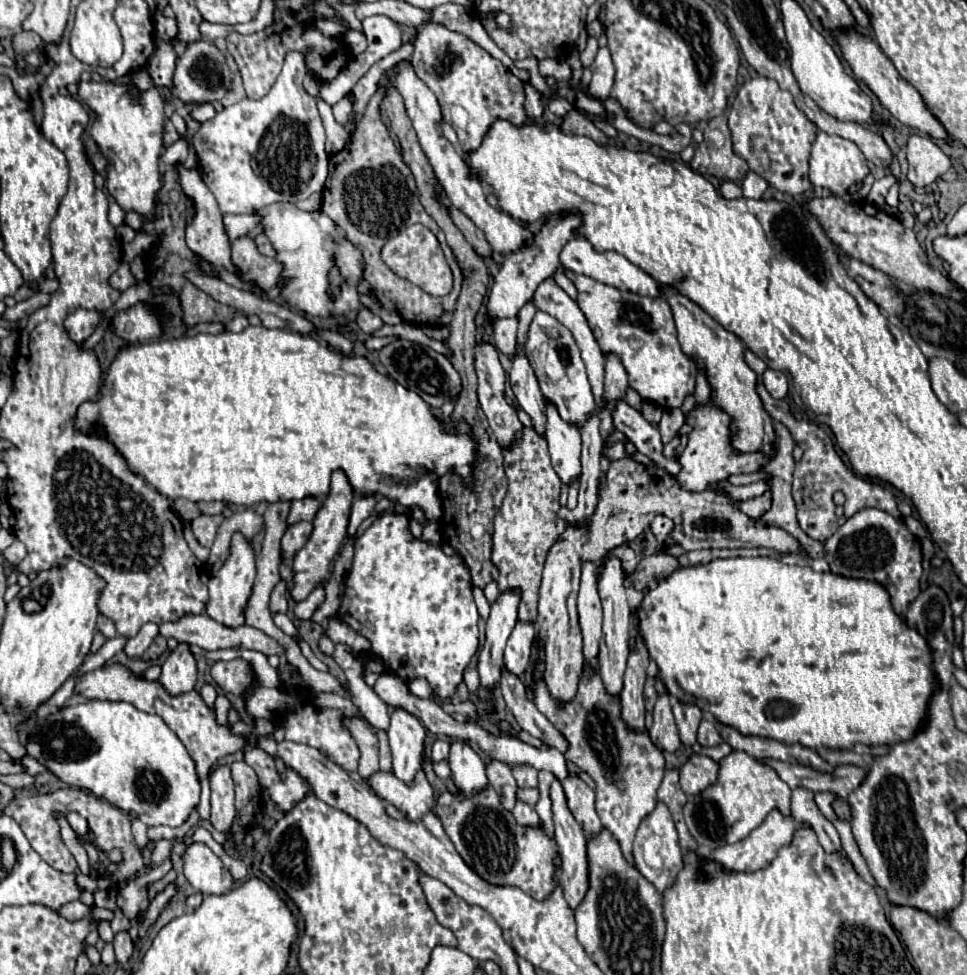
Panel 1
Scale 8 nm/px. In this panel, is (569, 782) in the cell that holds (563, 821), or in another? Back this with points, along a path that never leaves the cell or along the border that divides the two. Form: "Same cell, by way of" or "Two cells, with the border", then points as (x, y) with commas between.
Two cells, with the border (561, 782), (568, 807), (576, 821), (582, 825), (585, 836), (587, 836)

